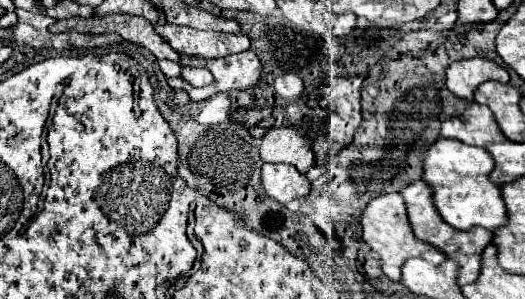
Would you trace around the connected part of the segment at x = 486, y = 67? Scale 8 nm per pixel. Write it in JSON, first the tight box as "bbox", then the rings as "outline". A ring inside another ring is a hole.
{"bbox":[447,57,509,101],"outline":[[[481,57],[455,61],[447,67],[447,89],[461,99],[473,101],[475,89],[485,81],[509,83],[509,73],[495,61]]]}

